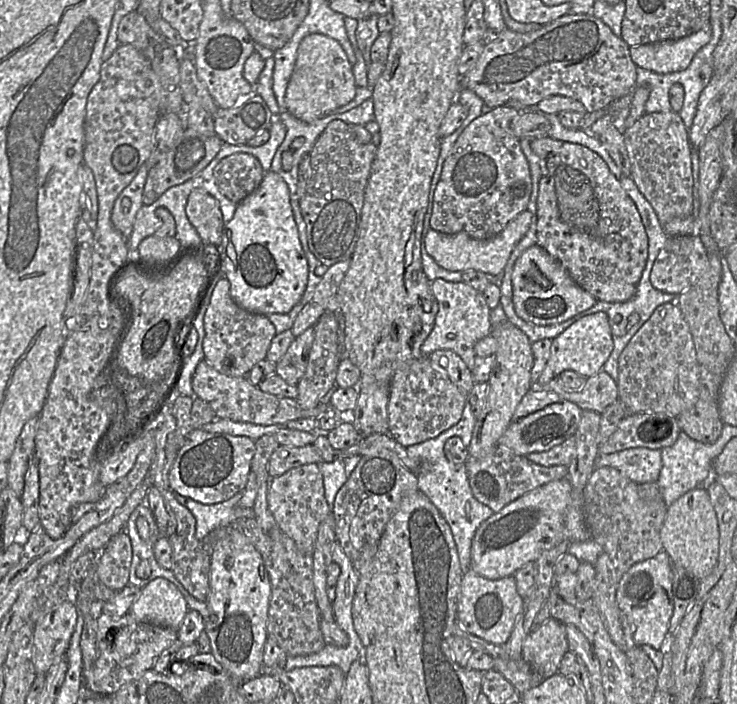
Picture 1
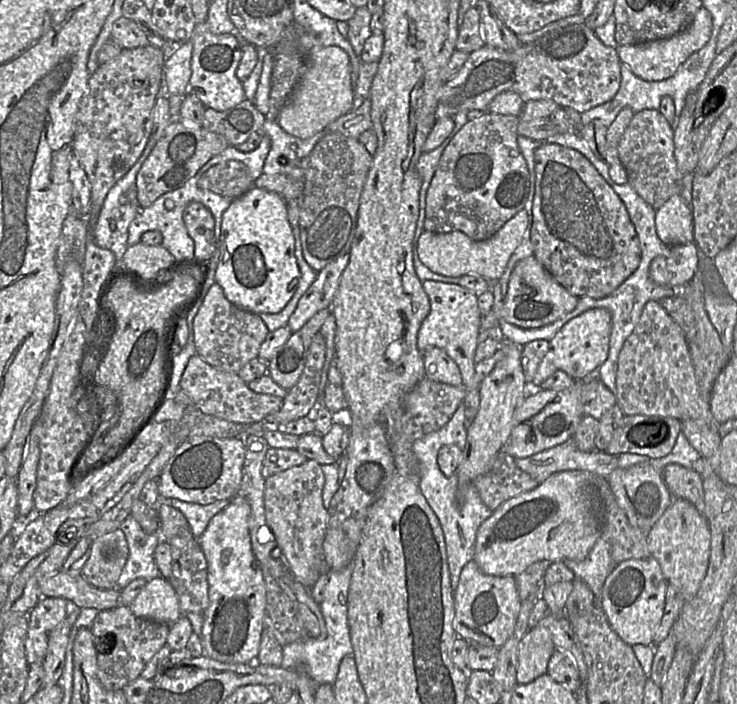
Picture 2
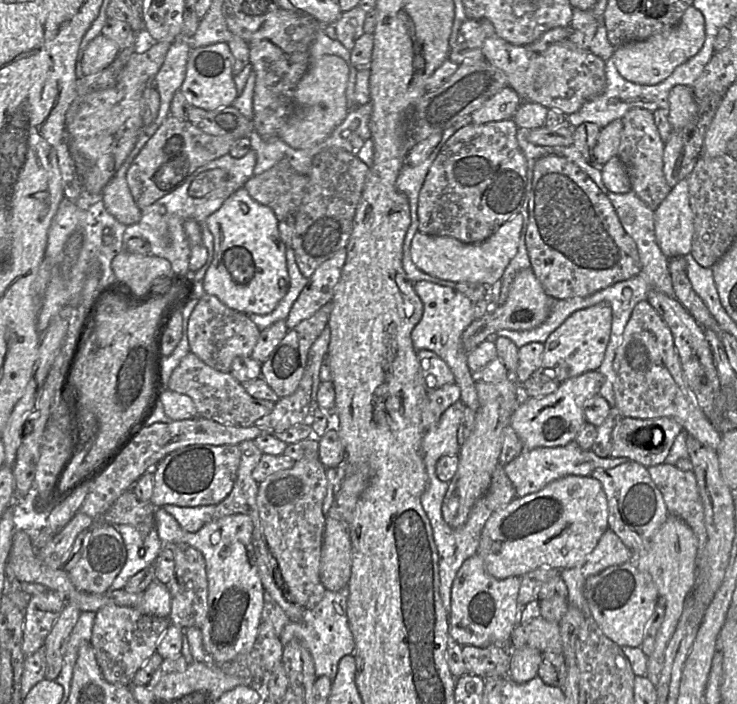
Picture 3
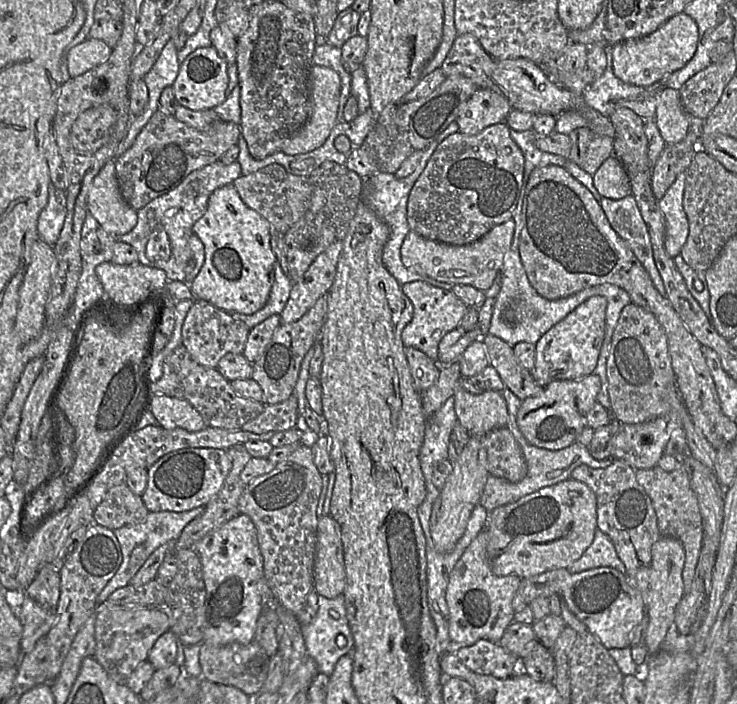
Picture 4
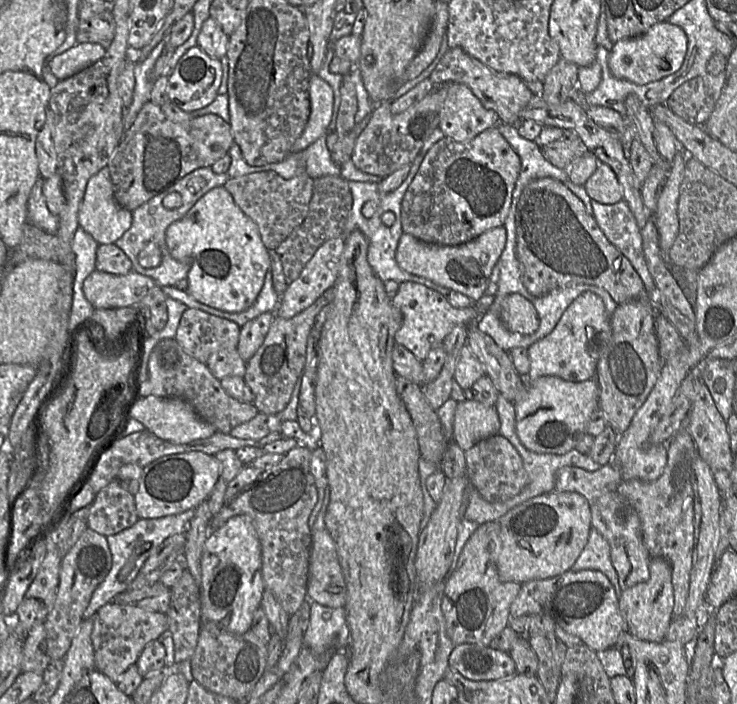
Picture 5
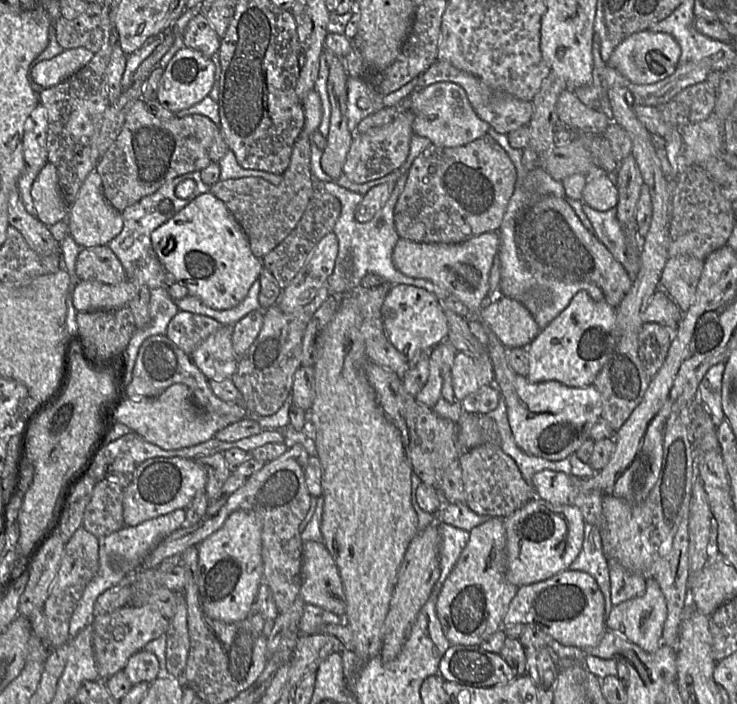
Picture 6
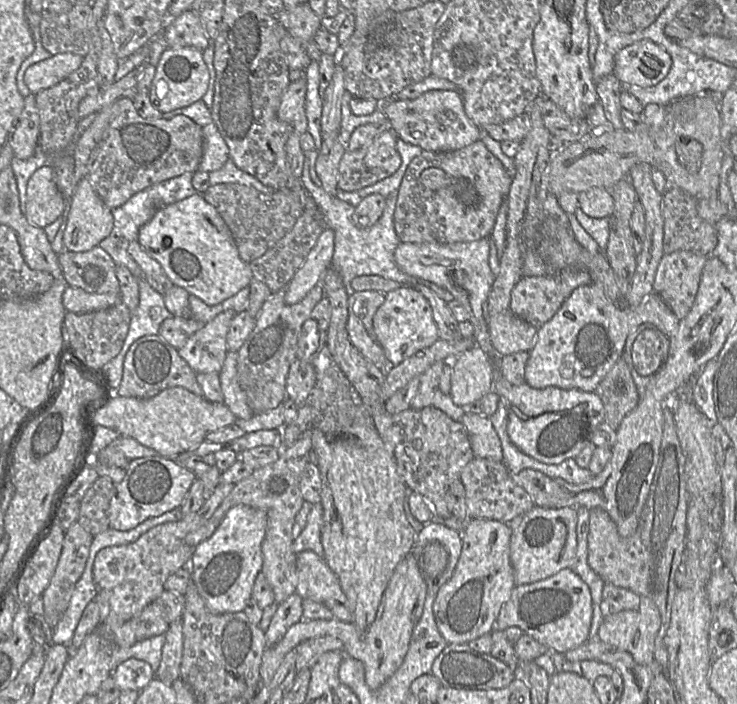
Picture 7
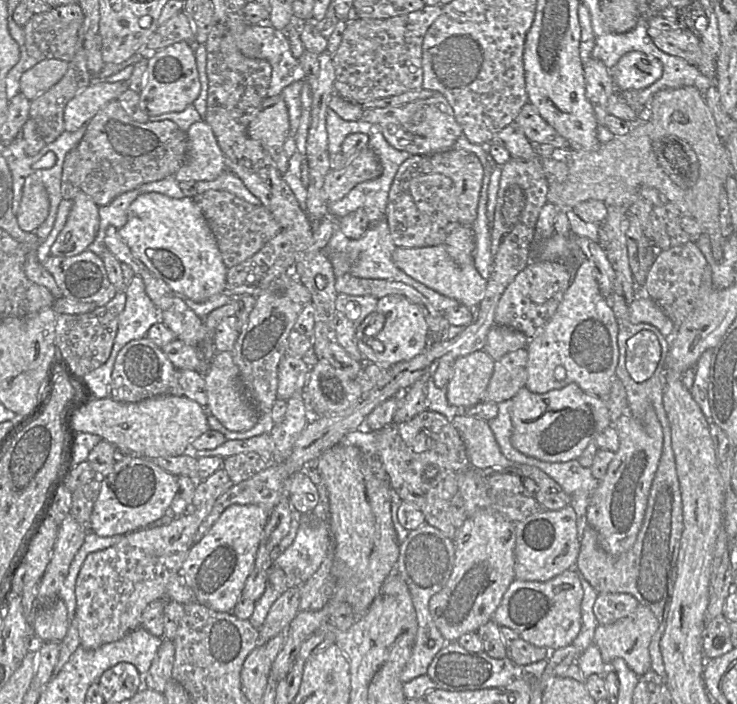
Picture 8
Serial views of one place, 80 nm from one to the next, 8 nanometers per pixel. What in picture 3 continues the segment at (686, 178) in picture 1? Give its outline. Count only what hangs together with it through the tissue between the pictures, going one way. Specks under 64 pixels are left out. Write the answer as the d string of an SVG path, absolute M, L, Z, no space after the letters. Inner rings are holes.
M632 108L622 116L621 120L623 130L616 156L627 171L631 190L650 209L655 210L672 189L663 173L663 152L666 142L662 140L655 125L654 113L649 110Z

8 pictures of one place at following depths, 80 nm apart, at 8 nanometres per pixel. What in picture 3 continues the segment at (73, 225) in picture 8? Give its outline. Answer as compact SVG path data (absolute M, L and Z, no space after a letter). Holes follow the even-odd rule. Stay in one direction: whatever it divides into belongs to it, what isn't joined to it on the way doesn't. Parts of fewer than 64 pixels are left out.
M113 177L100 194L106 210L120 223L129 226L141 218L141 210L137 206L125 178Z

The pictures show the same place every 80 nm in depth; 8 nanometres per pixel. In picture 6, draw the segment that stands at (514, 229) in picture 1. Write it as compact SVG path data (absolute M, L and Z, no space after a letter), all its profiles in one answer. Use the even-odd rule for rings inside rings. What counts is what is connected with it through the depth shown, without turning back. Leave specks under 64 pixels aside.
M498 231L486 232L458 244L420 243L399 238L393 250L393 263L404 275L429 280L455 295L475 318L488 300L490 270L499 248Z

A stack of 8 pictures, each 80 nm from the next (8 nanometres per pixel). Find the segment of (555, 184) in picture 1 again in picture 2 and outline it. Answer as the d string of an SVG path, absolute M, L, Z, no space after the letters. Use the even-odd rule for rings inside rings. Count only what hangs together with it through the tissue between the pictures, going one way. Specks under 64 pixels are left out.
M541 143L535 151L535 174L533 256L570 294L593 299L610 295L636 271L641 259L637 233L624 203L589 159L572 148Z

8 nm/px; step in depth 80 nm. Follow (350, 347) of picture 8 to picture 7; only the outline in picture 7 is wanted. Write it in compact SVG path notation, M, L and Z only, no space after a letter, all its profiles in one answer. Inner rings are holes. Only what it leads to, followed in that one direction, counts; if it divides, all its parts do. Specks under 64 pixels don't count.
M359 291L349 294L347 332L352 345L366 359L381 368L389 368L381 345L373 334L373 317L383 304L385 295L378 291Z

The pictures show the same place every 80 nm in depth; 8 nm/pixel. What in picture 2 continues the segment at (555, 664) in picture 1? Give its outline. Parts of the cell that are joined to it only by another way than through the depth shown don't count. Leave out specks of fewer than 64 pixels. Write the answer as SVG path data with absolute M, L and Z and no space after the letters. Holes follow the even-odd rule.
M542 626L532 627L518 645L517 684L529 684L545 675L555 650L550 632Z

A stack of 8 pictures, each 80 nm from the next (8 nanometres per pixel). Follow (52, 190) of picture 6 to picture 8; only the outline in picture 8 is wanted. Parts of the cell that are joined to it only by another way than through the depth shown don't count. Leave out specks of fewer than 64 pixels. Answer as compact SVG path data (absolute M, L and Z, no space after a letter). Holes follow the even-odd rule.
M35 174L28 176L16 213L19 227L25 232L33 232L46 220L49 208L49 196L43 182Z

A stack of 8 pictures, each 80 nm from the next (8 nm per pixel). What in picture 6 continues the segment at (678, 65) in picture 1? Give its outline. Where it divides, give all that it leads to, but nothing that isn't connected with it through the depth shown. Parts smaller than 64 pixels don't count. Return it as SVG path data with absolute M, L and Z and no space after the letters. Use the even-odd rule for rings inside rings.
M646 29L625 37L612 52L608 65L633 83L653 84L675 71L680 55L681 47L672 35Z

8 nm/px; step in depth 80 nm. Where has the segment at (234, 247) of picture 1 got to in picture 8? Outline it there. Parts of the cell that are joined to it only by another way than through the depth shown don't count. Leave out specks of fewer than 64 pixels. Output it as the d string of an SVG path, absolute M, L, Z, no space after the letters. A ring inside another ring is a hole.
M155 192L141 194L129 206L127 222L117 233L132 254L176 295L206 301L222 293L228 267L201 209L192 197L175 199Z

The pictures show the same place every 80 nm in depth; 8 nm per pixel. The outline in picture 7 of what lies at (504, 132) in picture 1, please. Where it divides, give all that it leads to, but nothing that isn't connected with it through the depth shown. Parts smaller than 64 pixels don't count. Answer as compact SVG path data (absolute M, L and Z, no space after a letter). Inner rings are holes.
M482 140L455 151L423 151L411 160L398 188L394 229L400 242L455 244L489 237L512 176ZM430 168L440 169L447 176L447 184L438 191L421 184L422 172Z

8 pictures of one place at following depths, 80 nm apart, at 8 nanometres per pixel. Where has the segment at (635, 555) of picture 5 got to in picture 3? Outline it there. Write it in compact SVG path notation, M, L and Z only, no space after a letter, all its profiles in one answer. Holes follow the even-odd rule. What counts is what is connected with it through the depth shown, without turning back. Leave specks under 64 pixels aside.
M628 461L612 469L595 470L590 476L601 483L605 492L608 502L608 529L620 538L633 555L645 551L649 541L669 515L662 493L651 479L648 468Z

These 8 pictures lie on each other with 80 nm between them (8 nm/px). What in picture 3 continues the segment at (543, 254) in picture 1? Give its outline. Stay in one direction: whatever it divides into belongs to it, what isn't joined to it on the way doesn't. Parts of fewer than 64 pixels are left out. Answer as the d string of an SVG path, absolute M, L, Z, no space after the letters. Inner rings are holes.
M530 268L519 271L510 286L508 296L502 305L495 305L481 318L474 320L462 333L462 344L470 353L490 335L500 329L530 330L541 325L550 312L551 298L544 291L541 283Z

